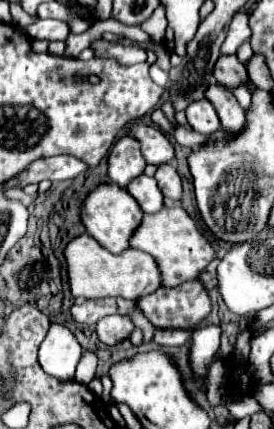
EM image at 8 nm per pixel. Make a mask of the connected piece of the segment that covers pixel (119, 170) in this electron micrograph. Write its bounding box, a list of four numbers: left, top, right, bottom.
[108,137,146,187]

